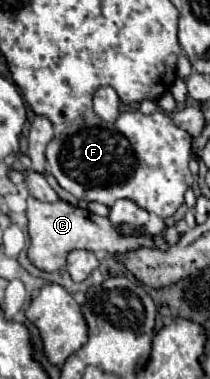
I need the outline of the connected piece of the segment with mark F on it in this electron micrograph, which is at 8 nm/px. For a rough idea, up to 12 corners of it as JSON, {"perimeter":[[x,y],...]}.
{"perimeter":[[94,111],[46,147],[76,199],[168,219],[192,187],[170,115]]}

